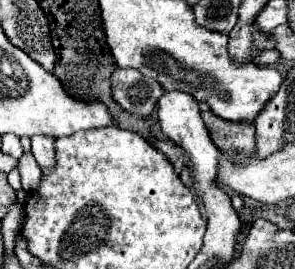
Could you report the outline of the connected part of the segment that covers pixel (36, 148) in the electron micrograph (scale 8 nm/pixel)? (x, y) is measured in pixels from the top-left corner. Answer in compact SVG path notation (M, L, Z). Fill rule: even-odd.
M32 136L32 154L42 170L54 166L54 138L52 136Z

